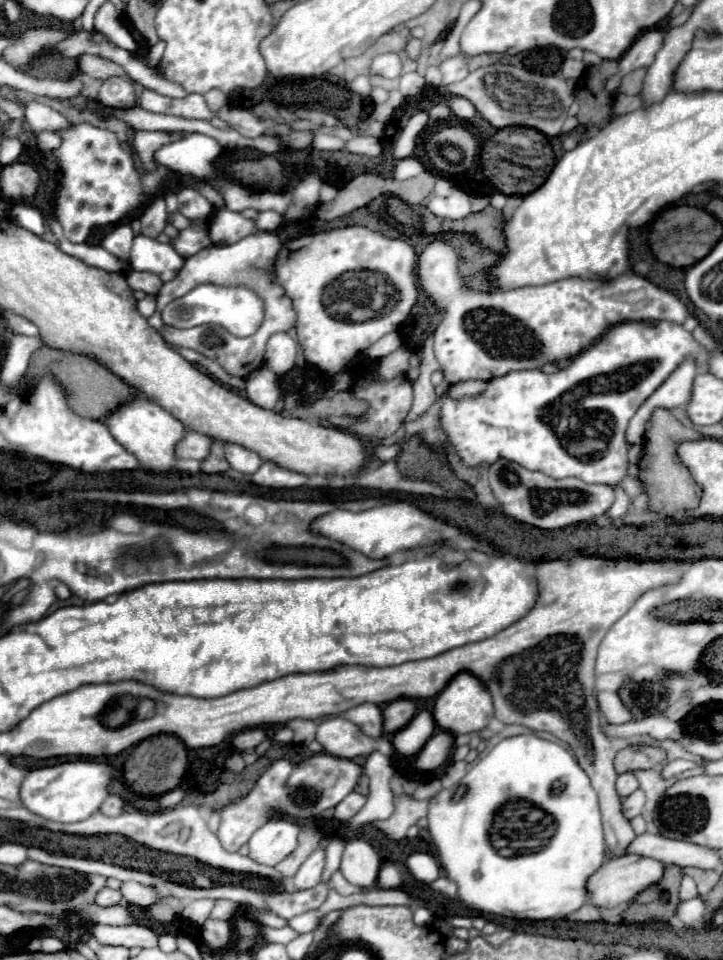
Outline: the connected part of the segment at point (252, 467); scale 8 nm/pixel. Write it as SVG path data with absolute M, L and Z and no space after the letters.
M224 444L224 450L230 468L242 474L254 474L262 466L262 458L256 452L250 452L238 444Z

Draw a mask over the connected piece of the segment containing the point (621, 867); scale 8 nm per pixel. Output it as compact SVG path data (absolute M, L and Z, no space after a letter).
M620 856L606 860L600 870L596 870L588 882L586 882L586 892L588 892L588 902L596 908L614 908L624 902L632 902L646 884L654 884L654 880L662 878L666 864L652 860L652 858L642 858L642 856Z

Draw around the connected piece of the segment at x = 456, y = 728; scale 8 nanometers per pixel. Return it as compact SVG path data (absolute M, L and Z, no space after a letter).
M460 672L456 674L450 684L438 694L436 704L434 704L434 720L438 728L452 732L452 734L466 734L466 732L480 732L486 728L490 718L494 716L494 706L492 706L492 696L482 684L480 678L476 678L470 672Z

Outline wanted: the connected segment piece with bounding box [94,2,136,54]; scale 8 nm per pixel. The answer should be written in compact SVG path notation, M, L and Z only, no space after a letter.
M104 2L96 16L94 16L94 26L98 32L102 32L106 38L110 38L112 42L116 42L120 48L128 50L128 52L136 52L136 42L130 36L130 32L120 24L118 20L118 10L112 2Z

